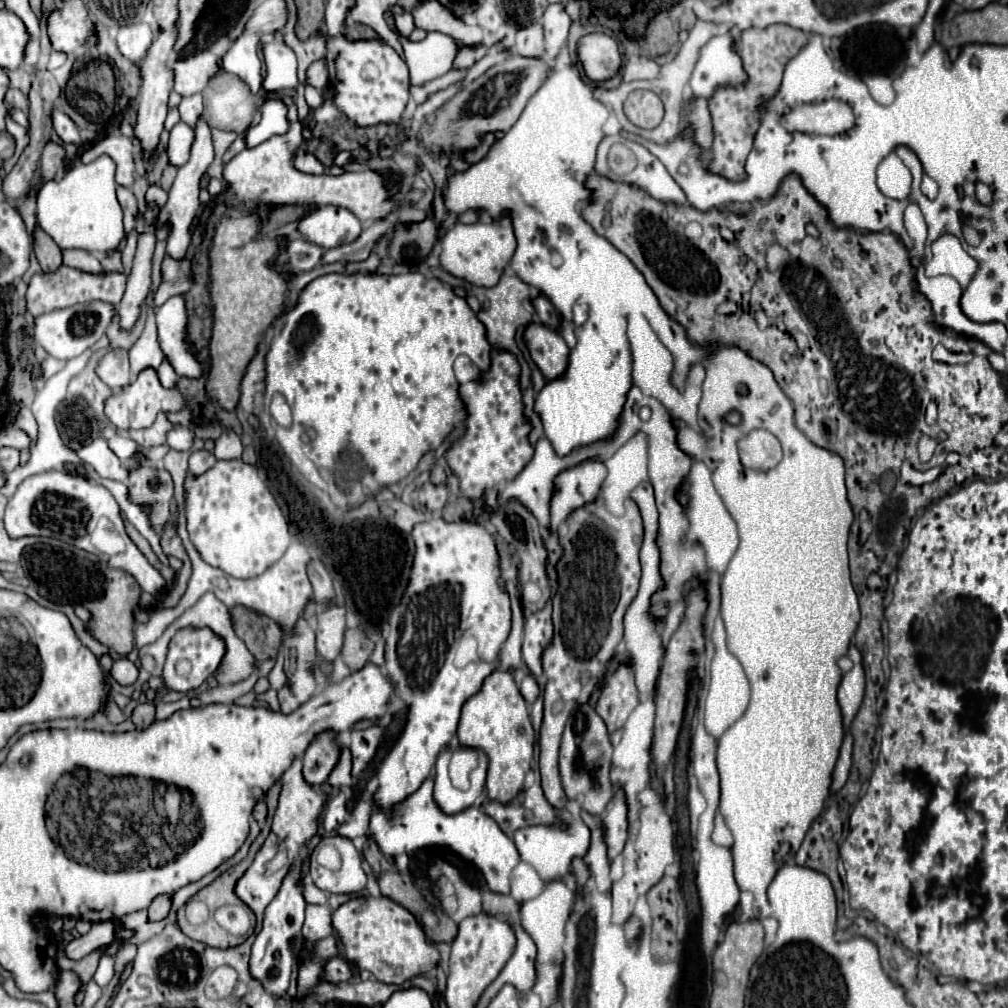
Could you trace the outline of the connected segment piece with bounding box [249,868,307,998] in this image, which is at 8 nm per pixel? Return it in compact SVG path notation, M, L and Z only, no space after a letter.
M295 868L289 872L289 876L283 880L281 890L277 892L277 896L273 898L273 902L267 906L265 910L265 918L263 918L263 928L257 934L253 948L251 948L251 960L249 960L249 968L251 968L251 976L255 980L261 982L261 986L271 992L275 998L285 998L287 996L287 988L289 988L289 978L291 978L291 966L293 966L293 950L291 950L291 942L293 936L299 934L301 926L303 926L303 912L305 912L305 900L303 900L303 888L301 882L295 876Z

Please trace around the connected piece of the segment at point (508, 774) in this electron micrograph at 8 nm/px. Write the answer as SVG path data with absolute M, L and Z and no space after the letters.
M495 670L485 682L483 688L471 696L463 710L457 728L459 744L465 748L481 748L489 758L487 770L487 794L489 800L509 804L523 788L525 776L531 768L535 732L529 720L529 710L519 694L519 688L513 682L511 672Z

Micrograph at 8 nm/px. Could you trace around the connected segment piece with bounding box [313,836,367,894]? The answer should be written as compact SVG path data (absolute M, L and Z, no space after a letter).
M327 836L321 840L321 844L333 844L341 856L341 868L329 870L323 866L313 866L313 872L317 872L317 888L335 892L335 894L355 894L361 892L367 884L367 874L361 868L361 856L351 840L341 836Z

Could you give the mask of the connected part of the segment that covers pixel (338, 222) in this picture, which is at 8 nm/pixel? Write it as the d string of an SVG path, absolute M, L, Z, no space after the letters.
M321 206L299 220L299 230L321 248L329 250L355 242L361 234L361 222L341 206Z

